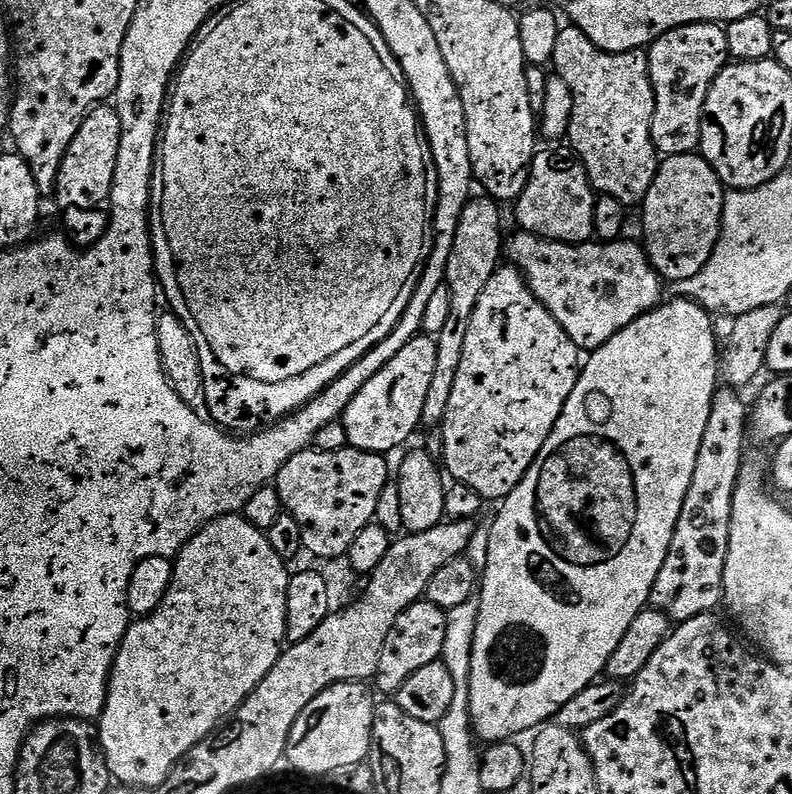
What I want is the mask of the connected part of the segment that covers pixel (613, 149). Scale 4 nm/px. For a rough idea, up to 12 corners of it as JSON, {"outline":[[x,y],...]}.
{"outline":[[564,26],[566,140],[597,193],[639,205],[658,167],[647,51]]}

